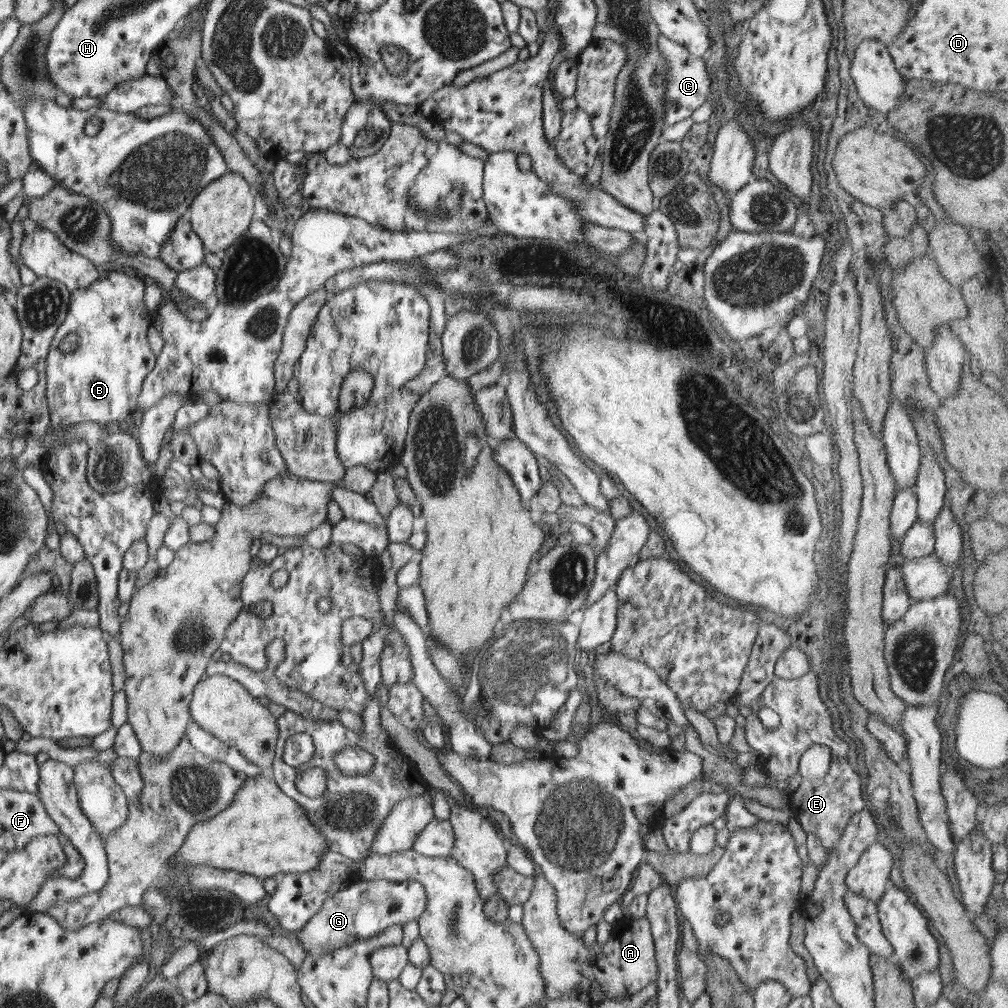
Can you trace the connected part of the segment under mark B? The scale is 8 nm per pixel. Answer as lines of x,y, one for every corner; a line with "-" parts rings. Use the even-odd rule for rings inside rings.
114,268
104,278
100,278
94,284
83,287
71,292
69,298
69,307
67,310
67,316
62,322
62,325
58,328
54,338
52,339
49,353
46,359
46,374
47,374
47,405
49,406
49,417
51,420
51,426
68,426
79,424
82,422
98,423
98,424
110,424
110,422
119,422
125,426
130,416
138,410
139,394
142,393
143,382
147,376
154,370
154,364
156,364
156,356
152,354
150,343
148,342
148,332
150,330
150,324
146,315
146,306
144,306
144,285
145,281
138,280
138,276
126,276
126,270
122,268
-
68,334
78,334
79,344
77,344
77,350
73,352
61,352
59,349
59,342
68,336

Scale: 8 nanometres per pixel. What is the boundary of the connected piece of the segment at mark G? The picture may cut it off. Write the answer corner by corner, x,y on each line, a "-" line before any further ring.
414,879
404,881
358,880
324,899
322,906
301,928
299,939
306,955
328,955
332,951
380,934
385,928
418,920
427,908
426,888

